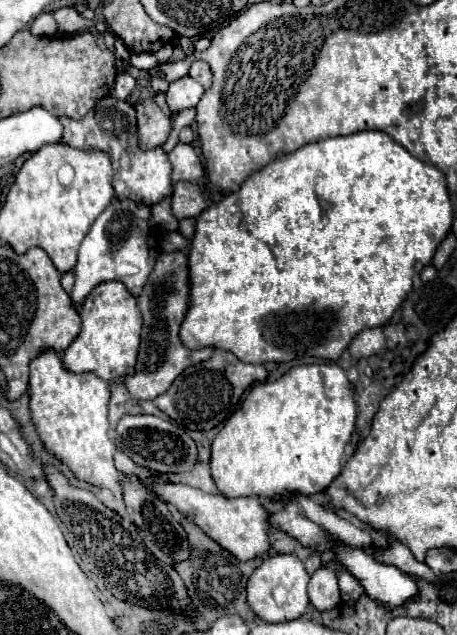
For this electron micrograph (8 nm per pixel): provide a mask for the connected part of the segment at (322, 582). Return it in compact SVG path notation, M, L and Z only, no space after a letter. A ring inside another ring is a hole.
M320 567L308 583L308 597L310 605L316 611L330 611L340 605L340 589L336 573L330 567Z

